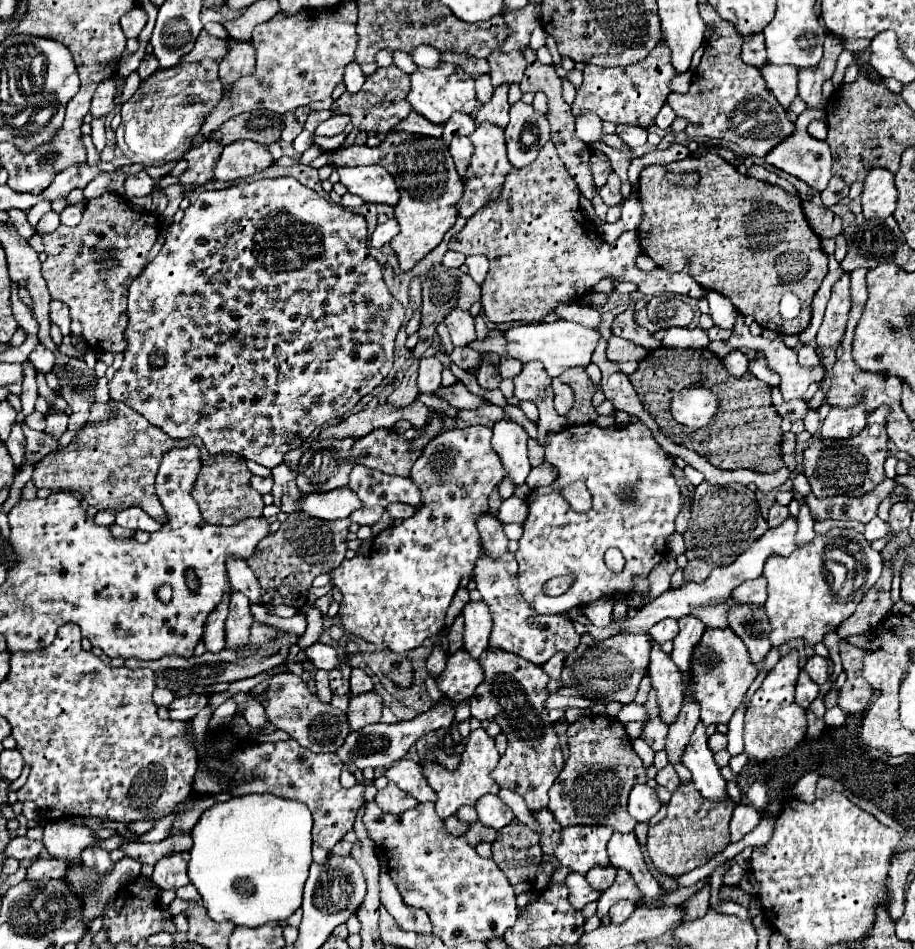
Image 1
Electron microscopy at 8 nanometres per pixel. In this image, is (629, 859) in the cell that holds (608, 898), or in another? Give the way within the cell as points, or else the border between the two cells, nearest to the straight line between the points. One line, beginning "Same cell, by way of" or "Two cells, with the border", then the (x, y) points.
Two cells, with the border (617, 869), (622, 869), (630, 874), (631, 879), (634, 879), (638, 887), (639, 893), (642, 893), (641, 899)

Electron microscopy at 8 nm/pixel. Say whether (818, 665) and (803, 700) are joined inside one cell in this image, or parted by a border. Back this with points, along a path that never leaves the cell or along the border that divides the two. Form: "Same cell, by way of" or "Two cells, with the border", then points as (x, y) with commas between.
Two cells, with the border (804, 669), (808, 673), (808, 676), (810, 676), (810, 678), (814, 680), (816, 684), (819, 684), (821, 687)

